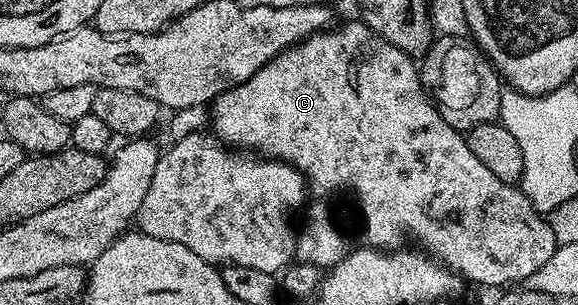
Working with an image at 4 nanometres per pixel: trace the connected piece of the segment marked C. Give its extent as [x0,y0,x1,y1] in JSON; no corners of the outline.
[211,18,559,286]

